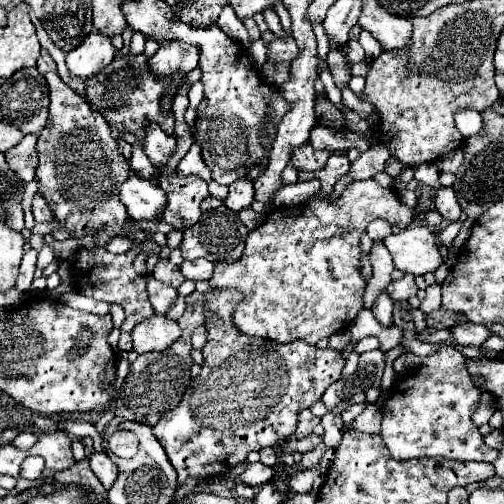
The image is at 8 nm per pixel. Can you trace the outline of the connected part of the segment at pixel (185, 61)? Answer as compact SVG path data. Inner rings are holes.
M162 42L158 52L148 60L150 70L162 76L172 74L174 70L182 70L182 72L190 72L198 66L198 46L190 46L184 42Z

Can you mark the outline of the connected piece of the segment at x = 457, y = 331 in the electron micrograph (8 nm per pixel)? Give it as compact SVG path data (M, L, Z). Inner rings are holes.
M466 322L462 326L456 326L452 330L452 336L456 338L456 342L460 346L476 346L480 348L482 342L490 336L492 332L486 328L486 326L480 326L480 324L472 324L472 322Z

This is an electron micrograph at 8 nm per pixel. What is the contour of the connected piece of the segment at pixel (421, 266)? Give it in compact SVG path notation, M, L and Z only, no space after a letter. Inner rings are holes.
M410 224L398 234L390 234L384 240L394 266L408 274L426 274L434 272L442 264L442 256L438 252L438 244L428 226Z

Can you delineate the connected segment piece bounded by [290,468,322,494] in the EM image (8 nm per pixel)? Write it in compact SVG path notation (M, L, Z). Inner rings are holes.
M314 468L314 470L302 470L300 474L294 474L294 476L290 478L290 486L292 486L294 492L298 492L298 494L306 494L306 492L312 488L314 478L320 476L320 474L322 474L320 468Z

